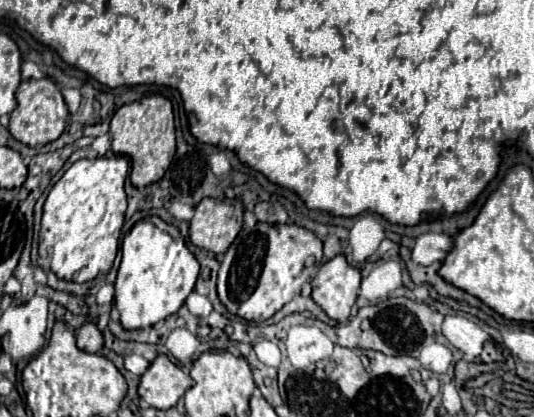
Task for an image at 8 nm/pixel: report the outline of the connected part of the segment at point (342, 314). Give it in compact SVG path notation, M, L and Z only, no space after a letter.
M343 254L325 262L317 276L311 280L311 298L337 322L347 322L351 306L357 300L361 284L361 270L349 266Z

